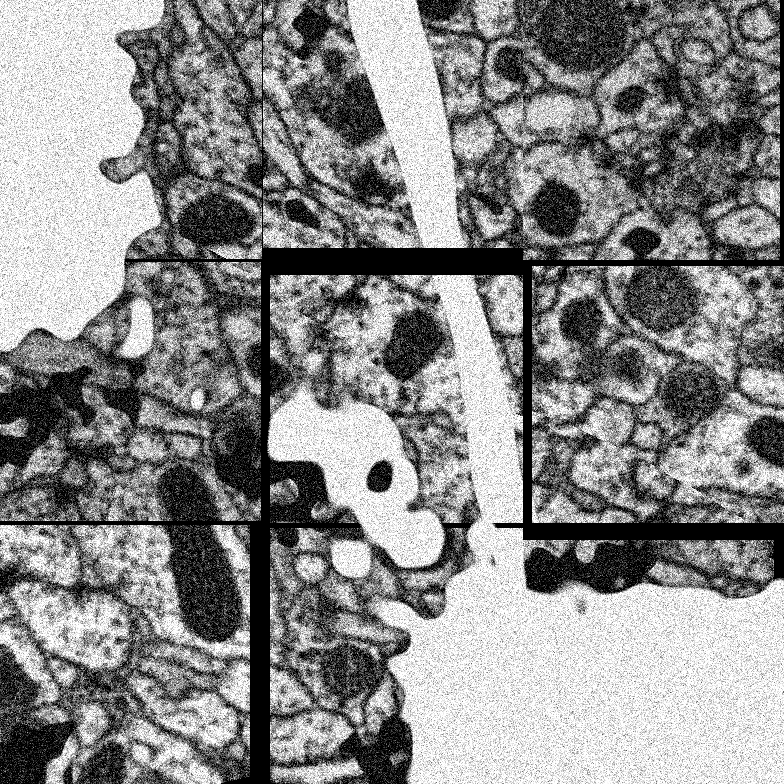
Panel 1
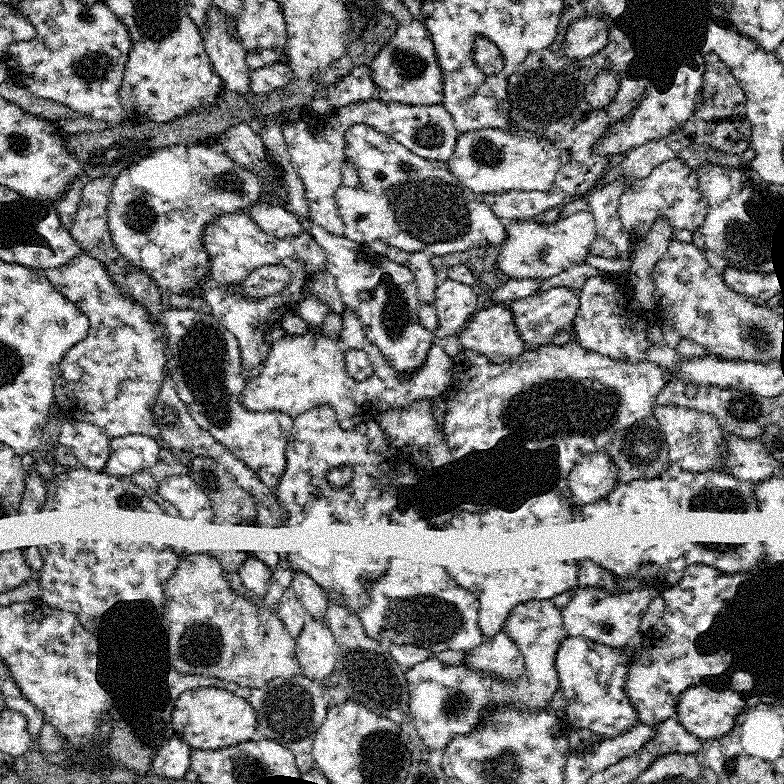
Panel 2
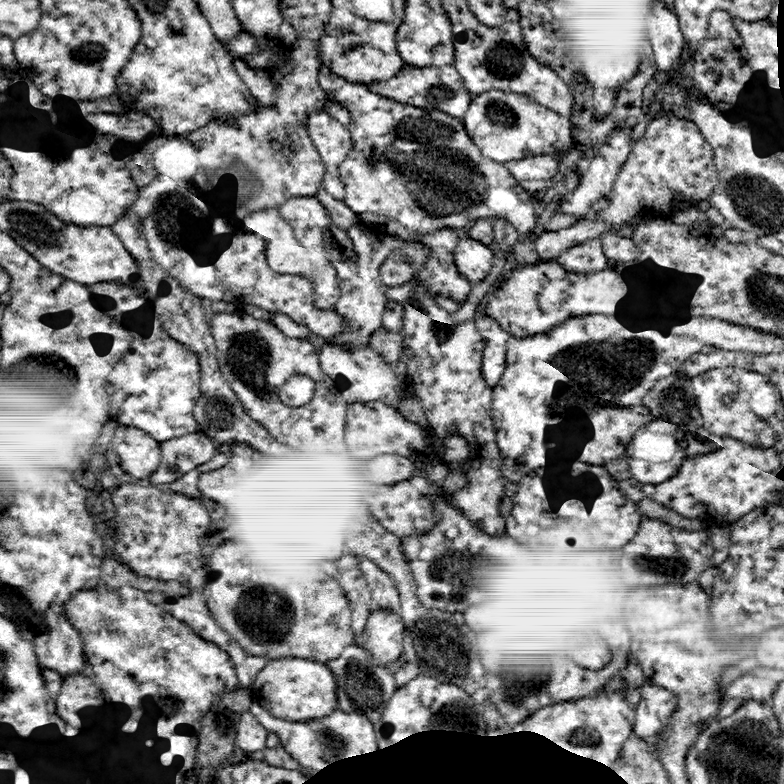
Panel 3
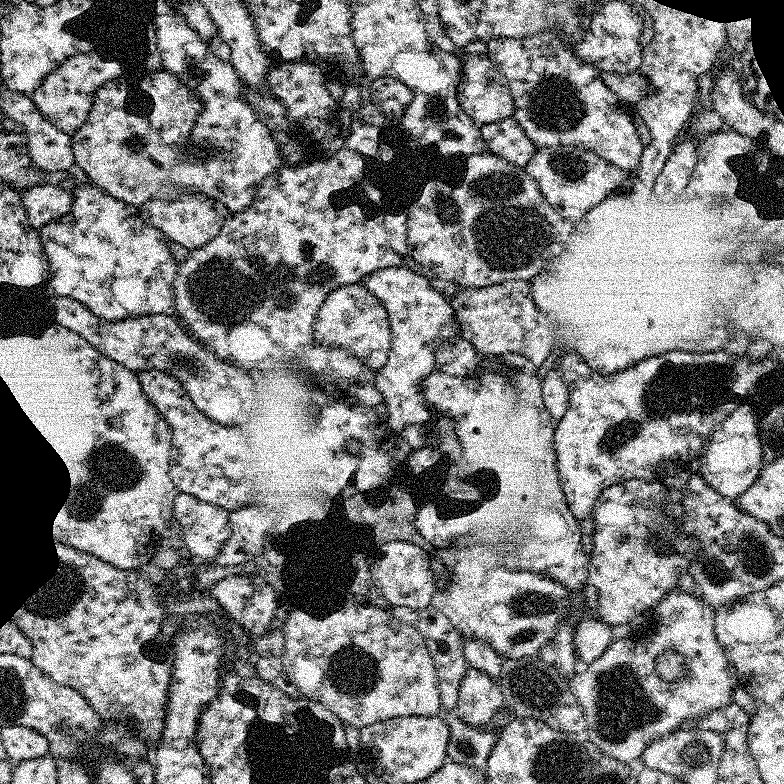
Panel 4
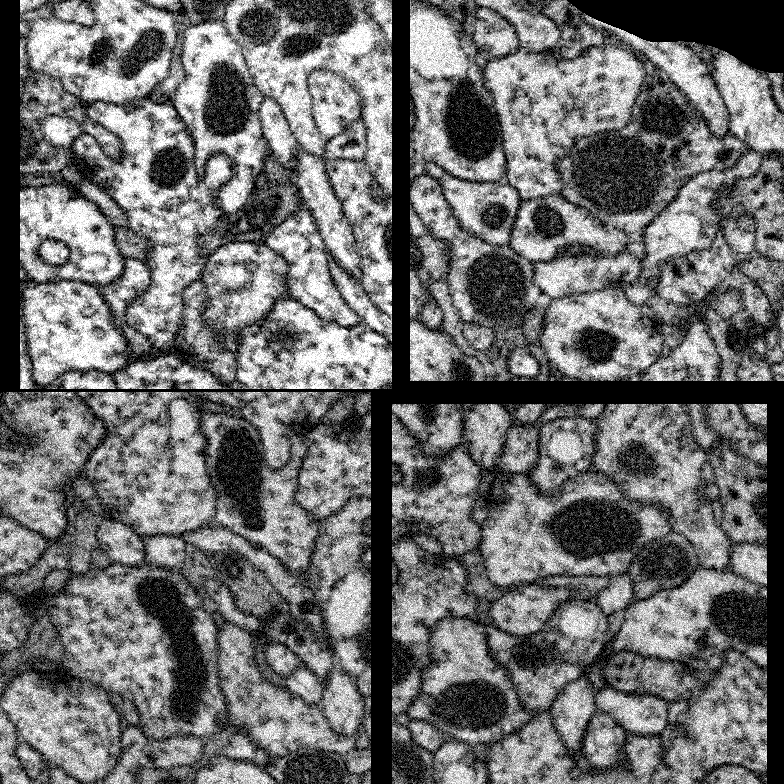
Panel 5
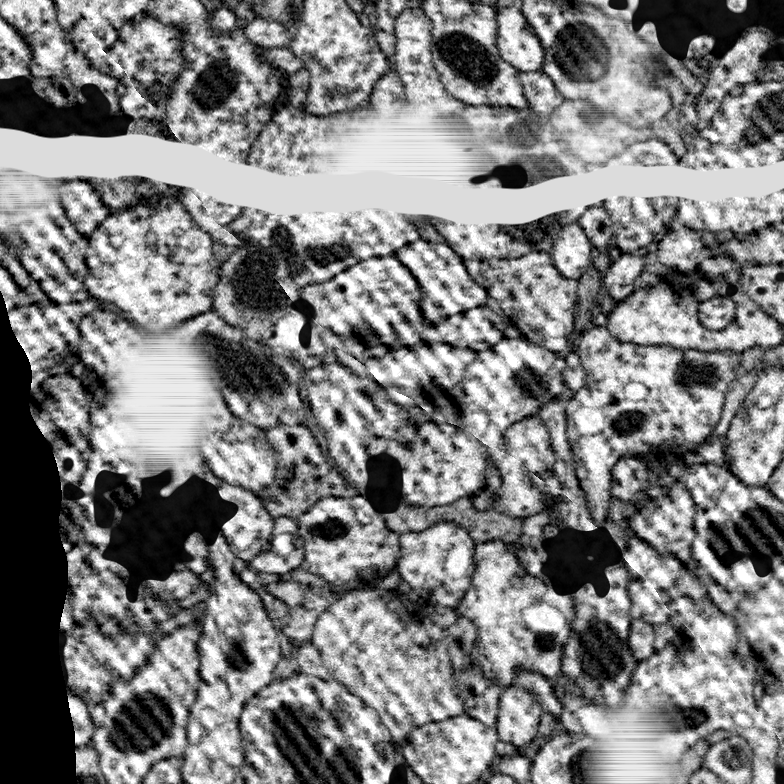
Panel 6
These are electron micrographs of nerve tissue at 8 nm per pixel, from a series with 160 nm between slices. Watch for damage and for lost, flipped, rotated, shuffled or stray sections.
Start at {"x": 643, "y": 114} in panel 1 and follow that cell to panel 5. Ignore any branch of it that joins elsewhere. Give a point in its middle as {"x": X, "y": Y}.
{"x": 691, "y": 226}

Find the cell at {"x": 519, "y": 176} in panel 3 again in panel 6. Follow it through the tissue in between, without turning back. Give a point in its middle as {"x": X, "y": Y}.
{"x": 642, "y": 205}

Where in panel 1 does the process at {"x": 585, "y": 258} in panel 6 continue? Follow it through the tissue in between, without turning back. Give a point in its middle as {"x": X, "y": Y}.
{"x": 510, "y": 297}

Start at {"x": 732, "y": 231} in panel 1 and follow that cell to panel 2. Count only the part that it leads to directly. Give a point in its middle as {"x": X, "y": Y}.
{"x": 765, "y": 285}

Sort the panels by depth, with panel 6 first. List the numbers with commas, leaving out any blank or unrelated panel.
6, 4, 3, 2, 5, 1

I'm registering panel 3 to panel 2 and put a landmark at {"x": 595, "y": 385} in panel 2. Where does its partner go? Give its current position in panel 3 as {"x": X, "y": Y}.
{"x": 615, "y": 352}

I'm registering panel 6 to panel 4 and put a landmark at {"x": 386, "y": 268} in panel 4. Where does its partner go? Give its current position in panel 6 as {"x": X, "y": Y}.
{"x": 402, "y": 241}

